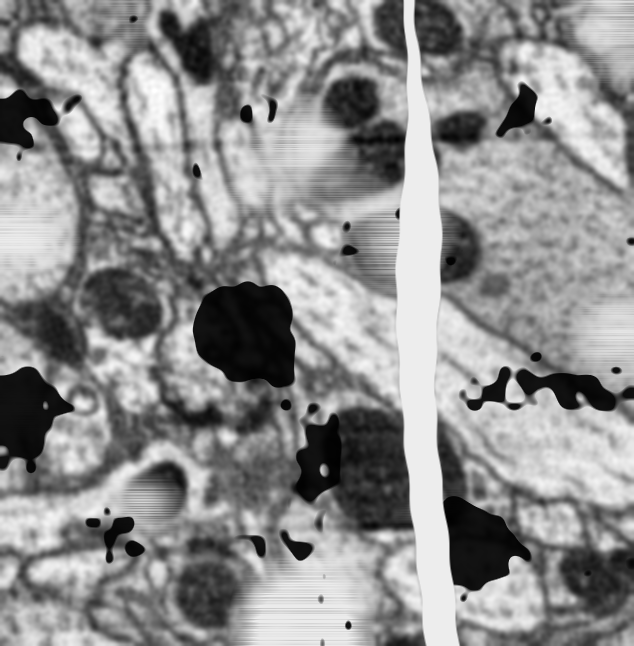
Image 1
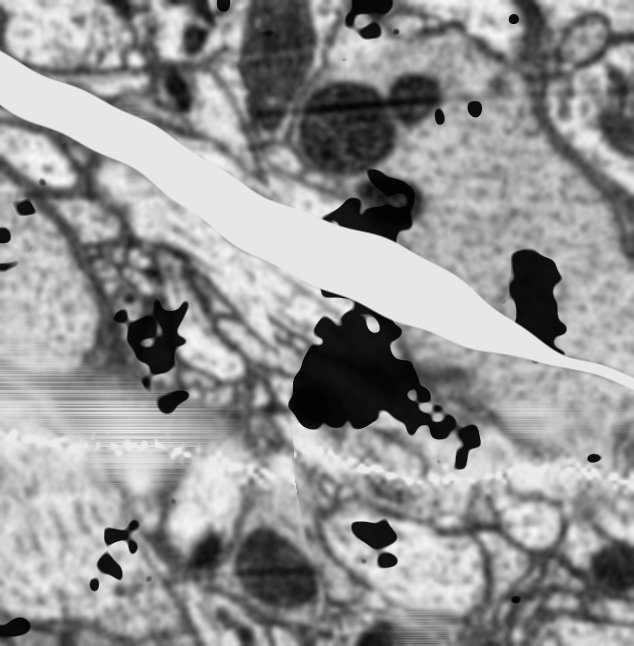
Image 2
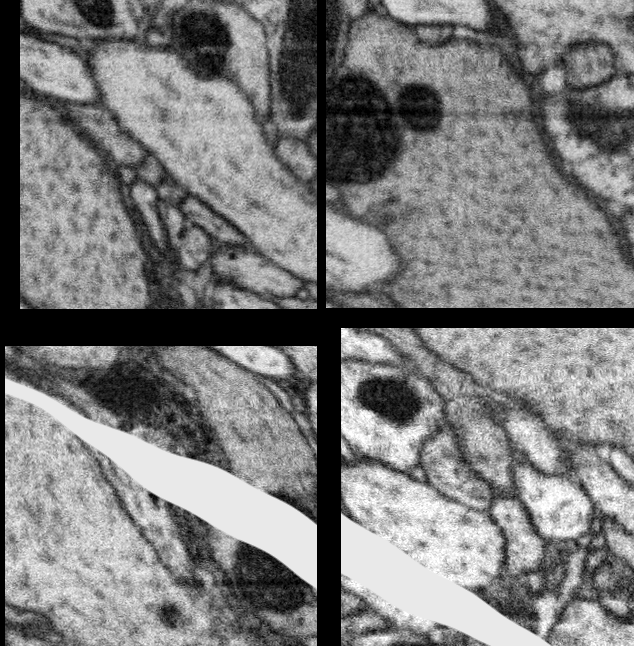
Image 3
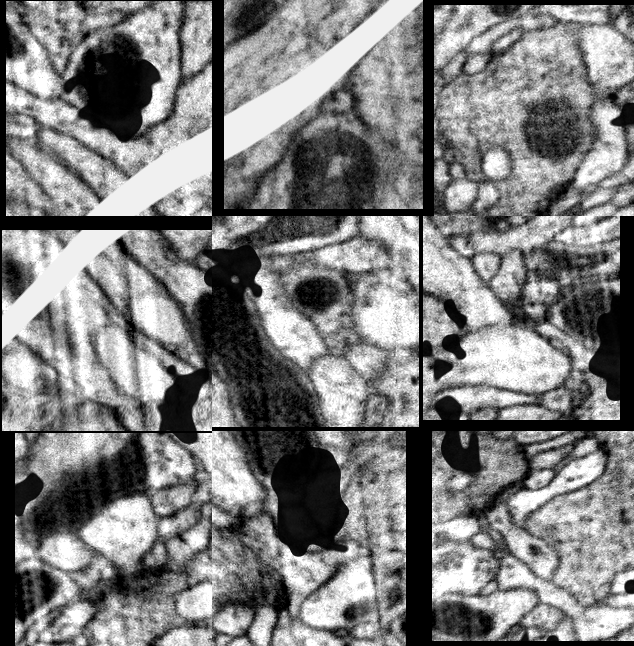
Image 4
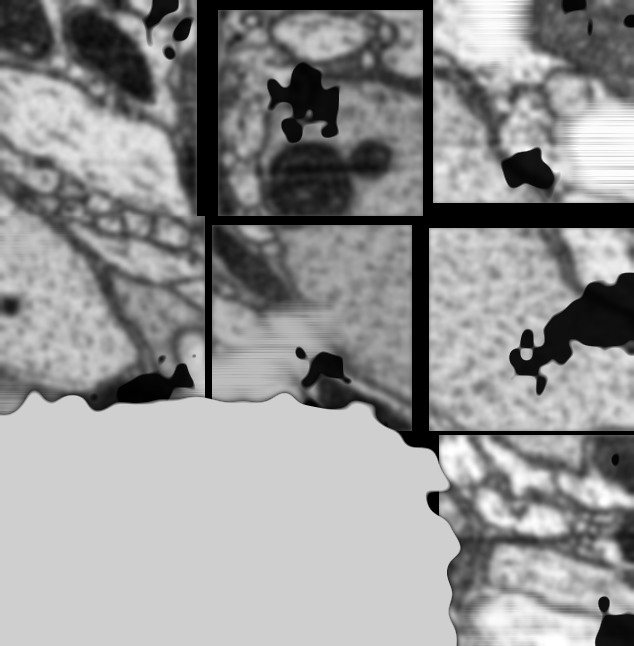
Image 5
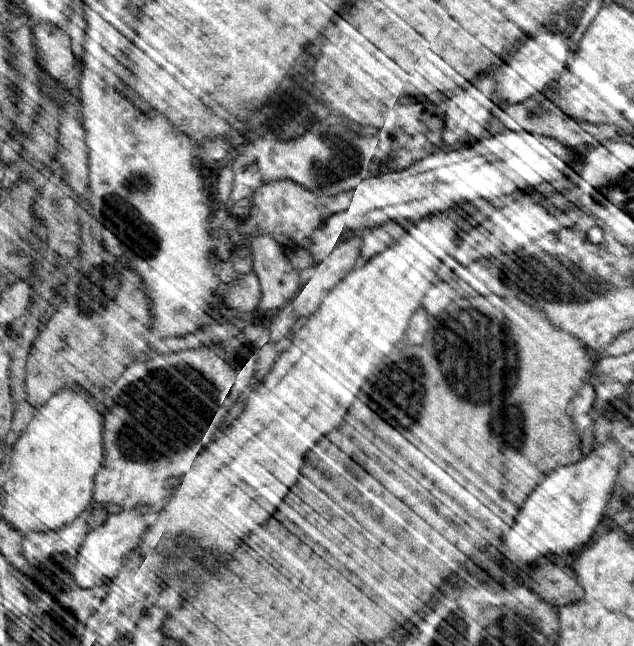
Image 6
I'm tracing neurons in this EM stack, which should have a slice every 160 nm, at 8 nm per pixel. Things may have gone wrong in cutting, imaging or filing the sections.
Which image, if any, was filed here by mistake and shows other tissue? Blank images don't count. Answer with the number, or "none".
4

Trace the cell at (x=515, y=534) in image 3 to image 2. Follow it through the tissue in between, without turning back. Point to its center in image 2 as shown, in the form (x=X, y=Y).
(x=508, y=563)

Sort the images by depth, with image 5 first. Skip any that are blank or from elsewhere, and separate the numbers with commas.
5, 3, 2, 6, 1

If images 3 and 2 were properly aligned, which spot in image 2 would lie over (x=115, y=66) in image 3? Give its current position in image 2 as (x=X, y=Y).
(x=66, y=147)

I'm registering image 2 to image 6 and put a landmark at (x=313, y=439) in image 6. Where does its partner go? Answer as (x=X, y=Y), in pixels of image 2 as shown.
(x=420, y=343)

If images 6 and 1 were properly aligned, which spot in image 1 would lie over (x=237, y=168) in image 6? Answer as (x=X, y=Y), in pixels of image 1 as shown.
(x=133, y=401)

